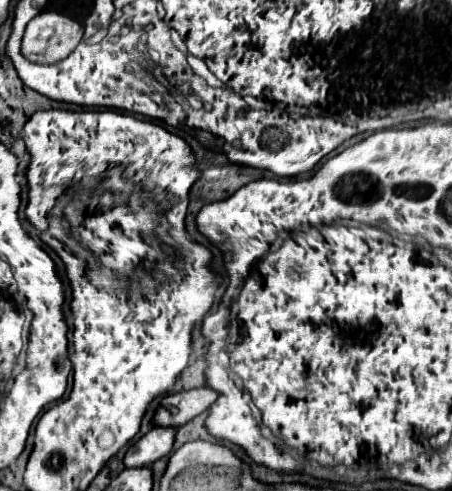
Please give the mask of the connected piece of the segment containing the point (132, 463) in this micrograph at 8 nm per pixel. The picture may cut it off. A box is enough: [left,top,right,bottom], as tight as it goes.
[124,429,176,467]

